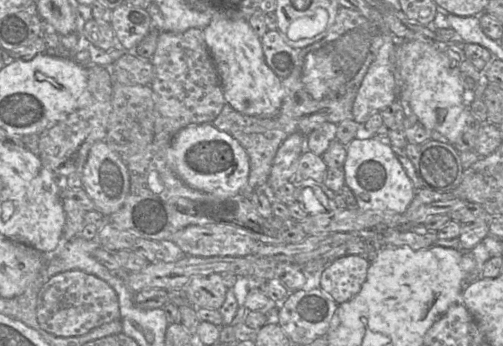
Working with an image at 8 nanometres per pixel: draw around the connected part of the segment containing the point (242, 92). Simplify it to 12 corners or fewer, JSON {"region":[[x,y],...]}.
{"region":[[212,18],[203,35],[226,102],[276,116],[282,81],[248,21]]}

